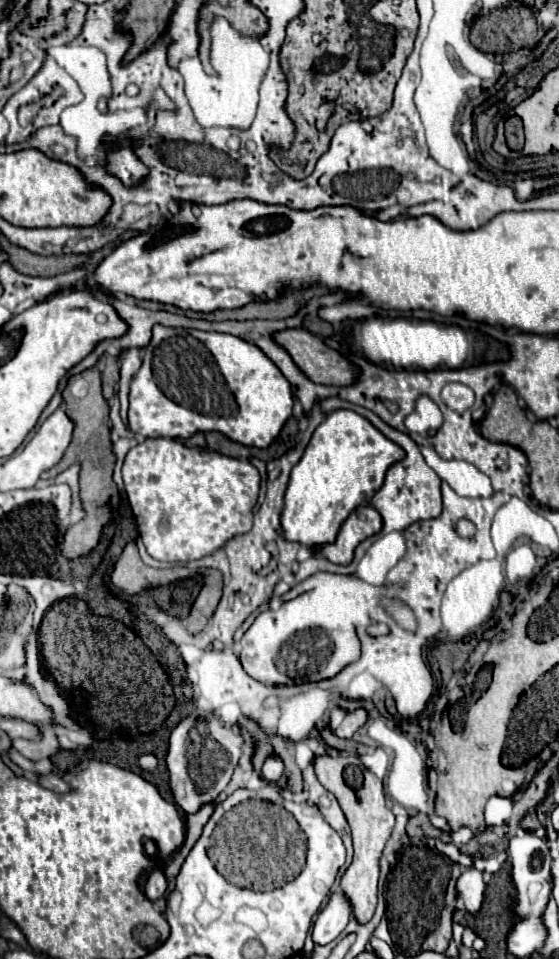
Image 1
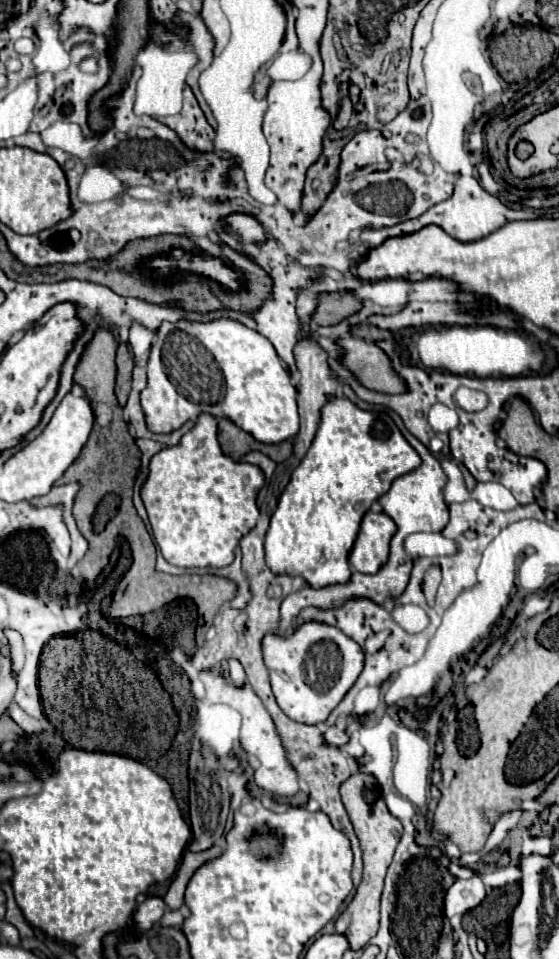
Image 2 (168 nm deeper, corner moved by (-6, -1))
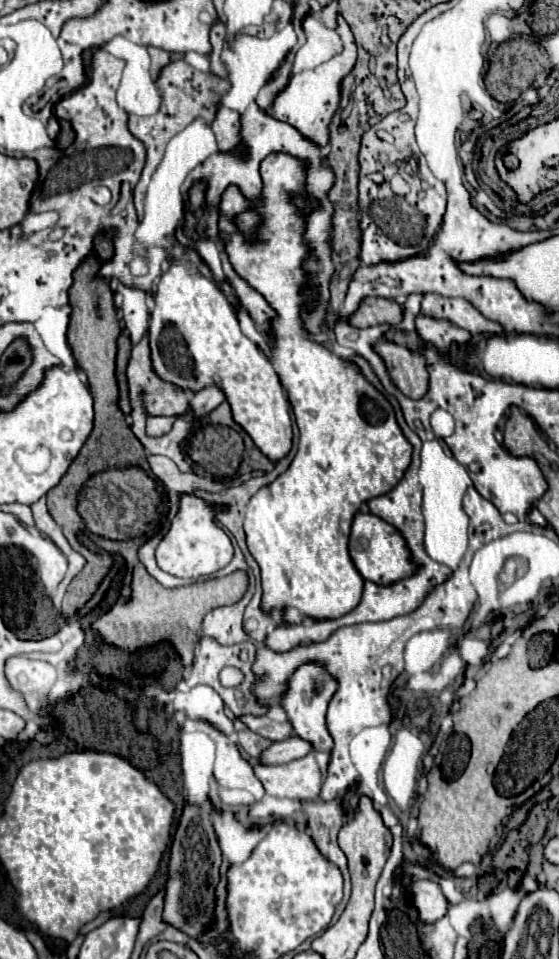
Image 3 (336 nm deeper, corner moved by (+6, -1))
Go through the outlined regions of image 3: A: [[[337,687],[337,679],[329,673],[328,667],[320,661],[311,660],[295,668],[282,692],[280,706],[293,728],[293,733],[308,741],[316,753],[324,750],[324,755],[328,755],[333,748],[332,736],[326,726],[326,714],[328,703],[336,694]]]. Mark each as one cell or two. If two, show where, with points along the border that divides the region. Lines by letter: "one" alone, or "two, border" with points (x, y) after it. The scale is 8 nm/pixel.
A: one

